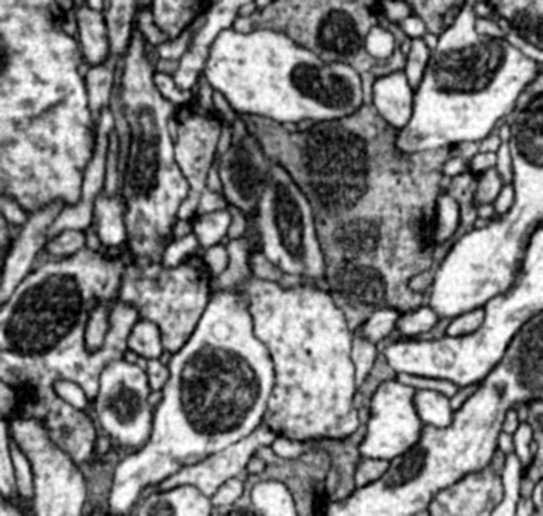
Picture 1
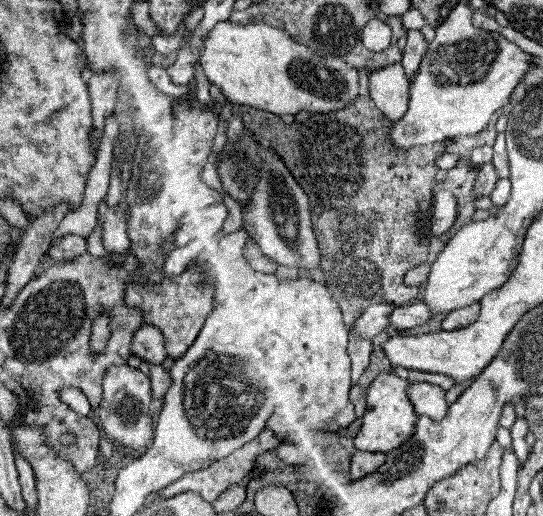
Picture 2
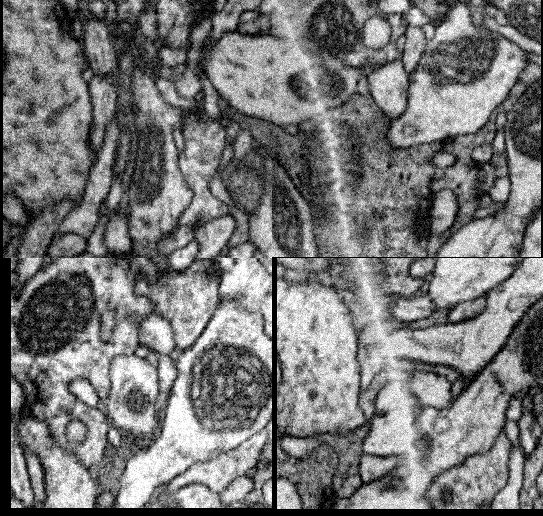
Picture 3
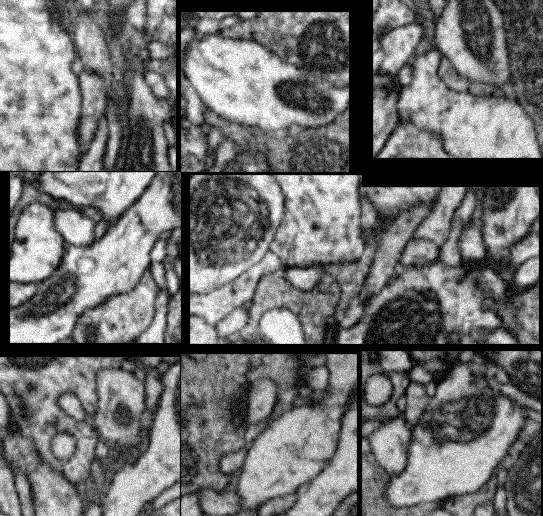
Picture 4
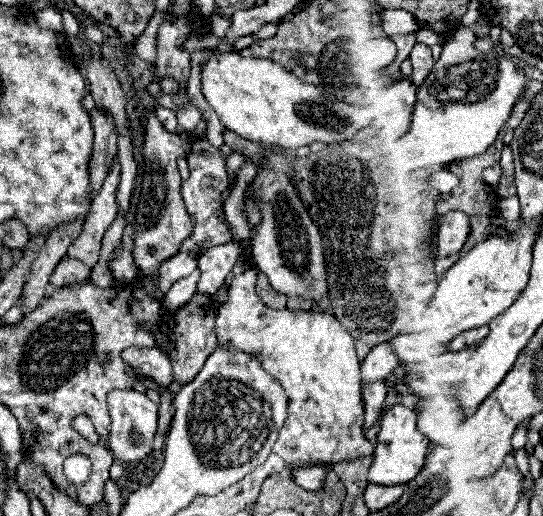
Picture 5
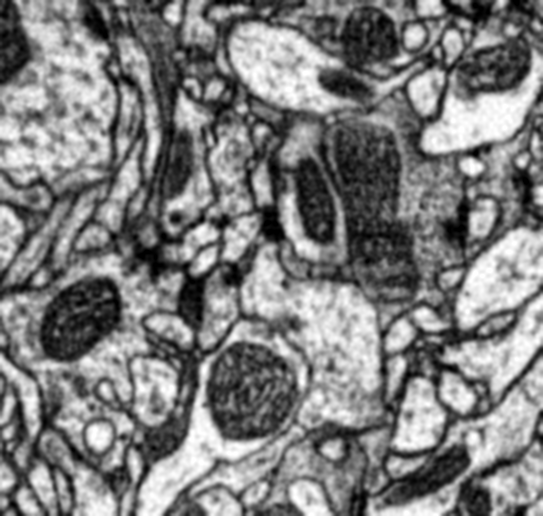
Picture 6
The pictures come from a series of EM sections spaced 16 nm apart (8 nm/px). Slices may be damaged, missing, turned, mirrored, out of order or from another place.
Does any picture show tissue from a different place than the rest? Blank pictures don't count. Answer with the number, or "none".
none

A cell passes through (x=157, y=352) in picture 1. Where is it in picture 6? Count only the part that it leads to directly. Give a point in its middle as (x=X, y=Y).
(x=170, y=327)

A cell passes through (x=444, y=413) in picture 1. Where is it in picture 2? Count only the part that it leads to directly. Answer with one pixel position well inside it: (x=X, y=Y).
(x=430, y=401)

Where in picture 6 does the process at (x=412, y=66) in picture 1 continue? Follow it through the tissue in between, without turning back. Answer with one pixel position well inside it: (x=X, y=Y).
(x=452, y=40)

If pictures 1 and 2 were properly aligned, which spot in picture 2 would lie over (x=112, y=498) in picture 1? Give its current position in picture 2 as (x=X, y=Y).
(x=115, y=504)

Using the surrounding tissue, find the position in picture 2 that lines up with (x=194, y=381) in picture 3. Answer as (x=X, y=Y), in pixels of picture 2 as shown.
(x=186, y=389)

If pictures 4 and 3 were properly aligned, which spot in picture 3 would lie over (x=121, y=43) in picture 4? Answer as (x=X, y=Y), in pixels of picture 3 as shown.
(x=131, y=50)

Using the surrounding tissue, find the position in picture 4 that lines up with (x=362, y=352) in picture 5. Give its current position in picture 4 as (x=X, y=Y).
(x=542, y=136)

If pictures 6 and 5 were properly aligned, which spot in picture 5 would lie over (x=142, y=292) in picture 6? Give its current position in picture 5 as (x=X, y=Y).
(x=118, y=325)

